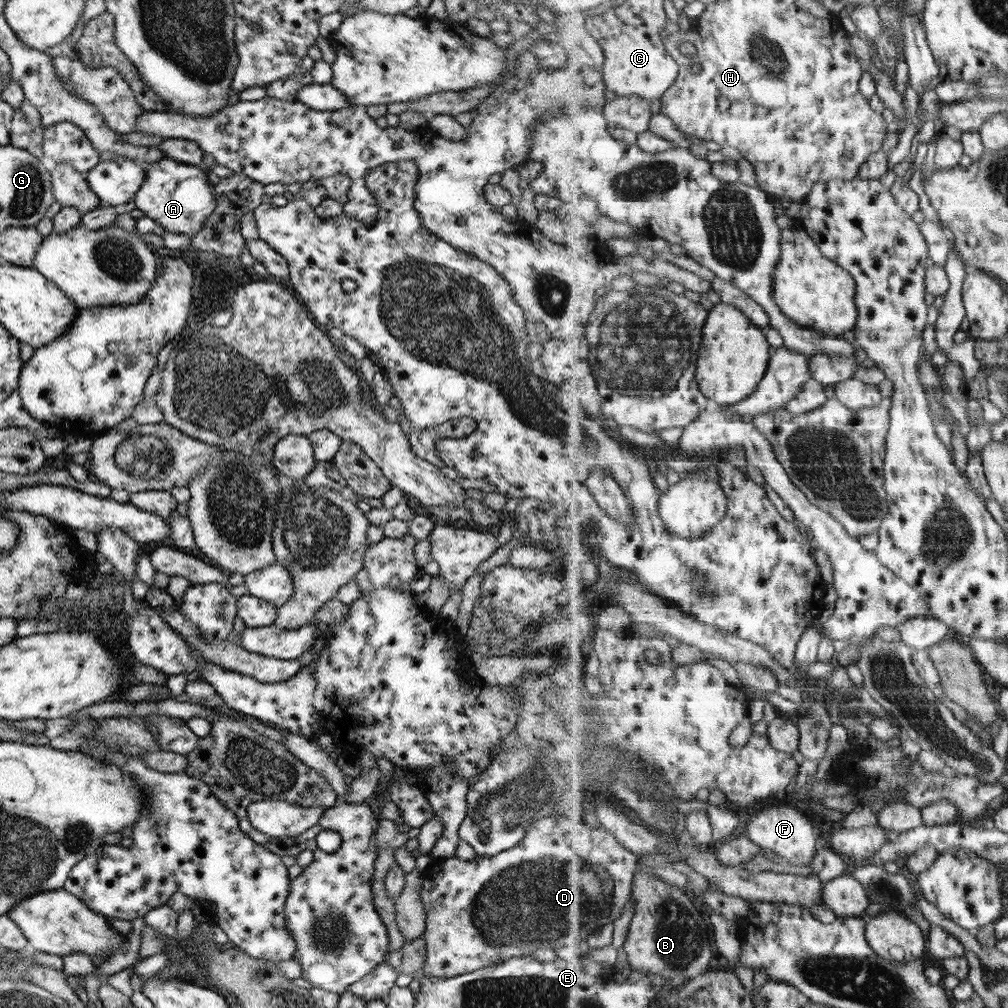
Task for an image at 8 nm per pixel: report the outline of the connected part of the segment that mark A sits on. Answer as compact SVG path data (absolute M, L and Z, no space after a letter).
M167 157L149 162L143 182L132 198L135 209L155 221L163 230L191 238L201 230L203 221L212 214L216 205L213 185L207 181L206 175L207 172L200 166L175 162Z

